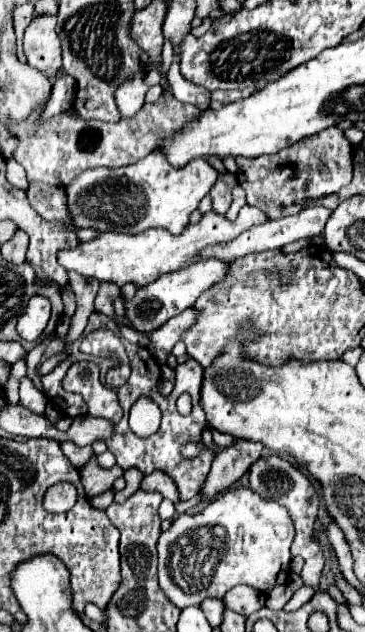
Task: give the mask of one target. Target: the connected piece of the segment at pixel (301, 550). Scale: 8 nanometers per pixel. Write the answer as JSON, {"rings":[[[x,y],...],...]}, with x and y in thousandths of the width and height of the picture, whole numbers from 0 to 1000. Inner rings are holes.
{"rings":[[[764,722],[710,725],[682,744],[682,766],[688,766],[688,775],[704,778],[710,785],[748,791],[748,794],[764,794],[770,801],[781,801],[792,807],[803,829],[808,829],[808,839],[814,839],[803,864],[797,864],[797,880],[825,880],[836,886],[825,915],[836,924],[868,930],[885,896],[890,896],[890,873],[885,873],[879,858],[863,851],[863,823],[868,823],[868,810],[874,810],[874,785],[868,785],[858,766],[847,763],[847,756],[825,744],[814,744],[797,731],[786,731]]]}

